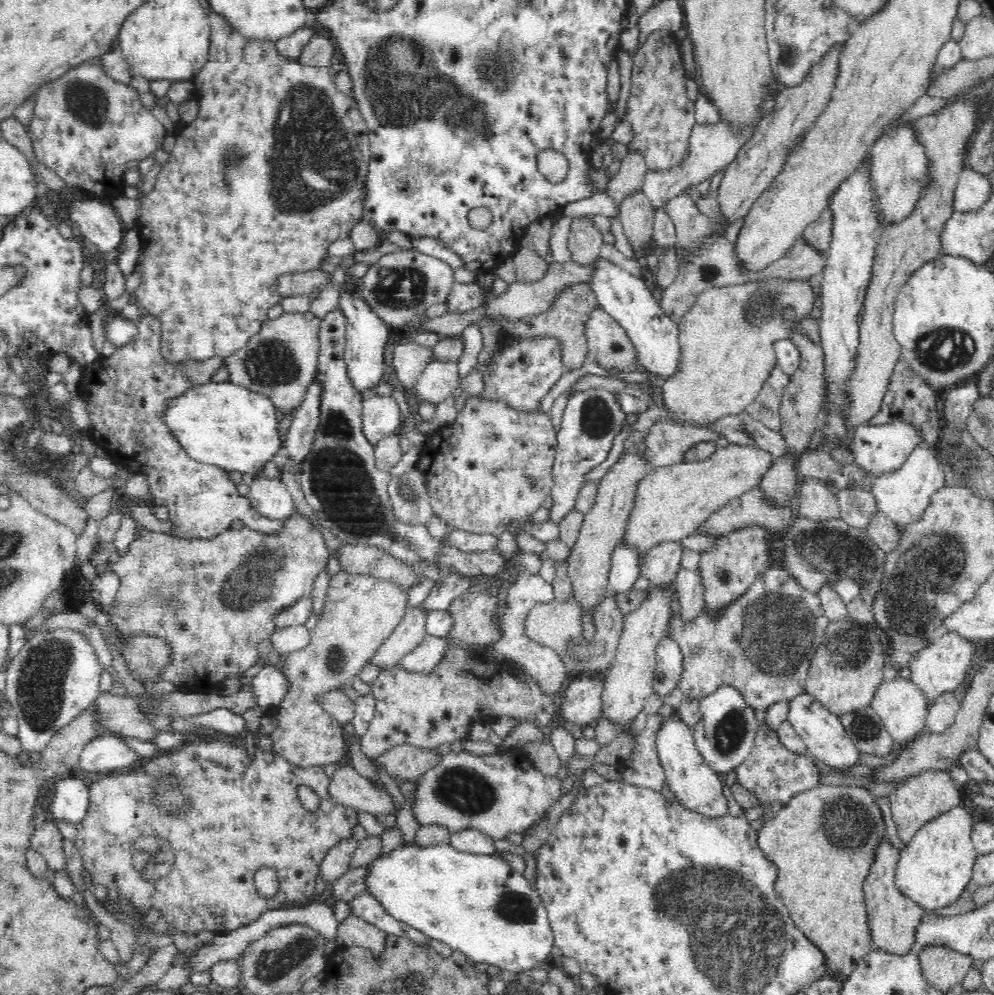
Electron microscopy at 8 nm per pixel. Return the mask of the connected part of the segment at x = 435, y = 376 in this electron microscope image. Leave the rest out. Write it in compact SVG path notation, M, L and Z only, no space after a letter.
M435 360L424 368L422 376L418 378L412 389L418 396L438 404L454 395L461 388L460 380L463 376L457 362Z

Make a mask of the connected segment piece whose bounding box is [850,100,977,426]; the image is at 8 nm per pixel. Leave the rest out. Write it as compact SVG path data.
M964 100L948 106L936 115L925 116L918 120L918 131L920 131L922 143L926 145L926 153L933 158L934 169L932 173L934 173L934 177L936 177L936 182L934 182L934 186L924 194L921 202L918 202L918 208L914 210L910 218L906 218L906 220L900 222L900 224L890 224L890 228L886 228L884 232L879 234L877 247L875 248L873 270L864 296L864 312L861 315L858 368L856 368L854 376L850 378L850 399L852 399L852 404L850 404L850 417L852 417L852 426L866 422L867 418L879 407L879 402L888 386L890 375L895 369L897 358L900 357L901 346L893 335L893 310L895 300L902 285L912 274L914 274L918 268L929 264L939 256L939 234L941 233L944 223L954 212L954 191L959 174L964 168L965 144L967 144L970 139L970 132L973 132L975 128L976 115L973 100Z

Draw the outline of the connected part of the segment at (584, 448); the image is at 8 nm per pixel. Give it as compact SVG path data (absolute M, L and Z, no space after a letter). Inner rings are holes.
M598 388L577 392L569 396L567 404L562 410L562 416L560 416L560 426L558 426L558 433L556 433L555 438L554 460L550 468L553 479L551 497L554 501L552 520L560 523L563 516L572 510L574 498L580 492L580 488L583 487L583 475L606 460L612 440L622 430L624 418L625 414L622 414L620 407L615 403L614 397L609 391Z

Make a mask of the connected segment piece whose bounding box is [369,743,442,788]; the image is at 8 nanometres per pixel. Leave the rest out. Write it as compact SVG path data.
M400 743L370 757L369 763L376 772L384 772L390 782L400 788L406 782L415 782L438 762L438 758L442 756L437 755L433 749Z

